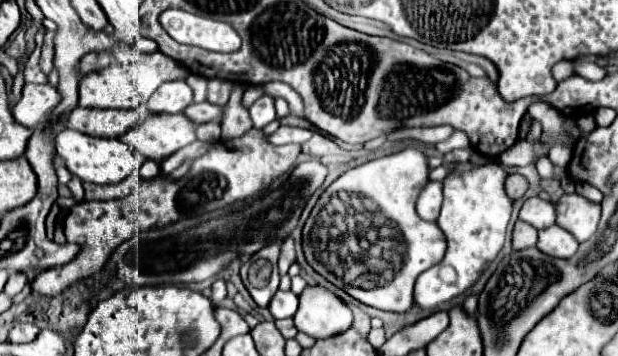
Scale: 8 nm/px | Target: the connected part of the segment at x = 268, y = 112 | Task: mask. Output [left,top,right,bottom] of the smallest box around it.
[249,95,275,129]

